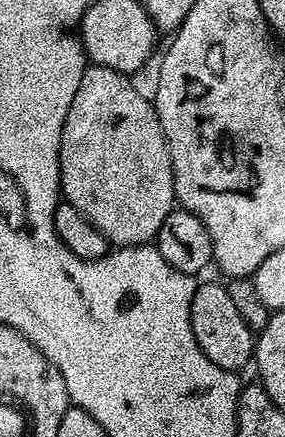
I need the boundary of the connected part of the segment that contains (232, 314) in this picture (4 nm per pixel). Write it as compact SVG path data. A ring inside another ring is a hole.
M201 282L194 293L194 301L190 301L190 329L198 341L198 349L227 371L243 372L243 367L254 359L254 333L242 321L242 313L234 301L230 301L227 286L219 287L216 283Z

